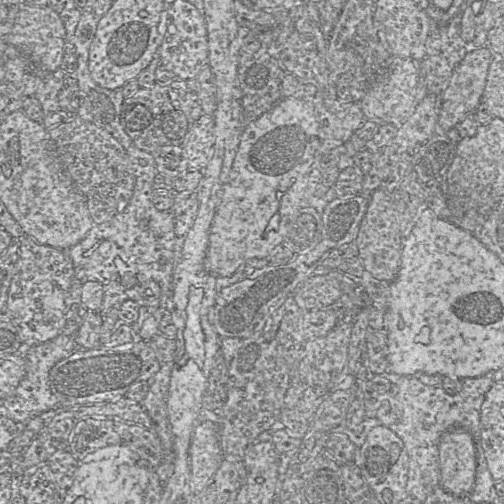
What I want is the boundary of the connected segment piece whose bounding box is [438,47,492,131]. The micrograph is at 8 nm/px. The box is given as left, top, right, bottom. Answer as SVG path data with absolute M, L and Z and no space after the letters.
M488 47L468 52L452 72L449 84L440 98L438 126L441 131L456 127L467 115L475 113L485 89L492 52Z

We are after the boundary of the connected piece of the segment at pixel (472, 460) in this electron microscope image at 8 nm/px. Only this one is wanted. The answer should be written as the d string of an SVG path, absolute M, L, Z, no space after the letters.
M453 429L443 435L439 444L441 486L456 496L467 496L476 475L476 450L471 435Z

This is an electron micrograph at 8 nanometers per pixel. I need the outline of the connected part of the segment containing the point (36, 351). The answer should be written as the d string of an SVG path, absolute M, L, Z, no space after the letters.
M59 334L55 339L42 344L24 346L20 353L26 361L26 374L17 386L14 395L9 400L4 400L8 418L18 423L26 423L32 417L56 408L60 402L50 389L50 370L56 363L69 357L77 349L79 348L75 343L74 337L68 337L63 334Z

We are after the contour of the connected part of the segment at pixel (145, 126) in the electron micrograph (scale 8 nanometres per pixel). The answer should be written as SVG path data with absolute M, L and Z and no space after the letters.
M173 79L151 88L140 88L132 97L124 99L121 124L136 147L151 154L162 146L182 146L194 122L202 115L205 114L199 102L196 79Z

